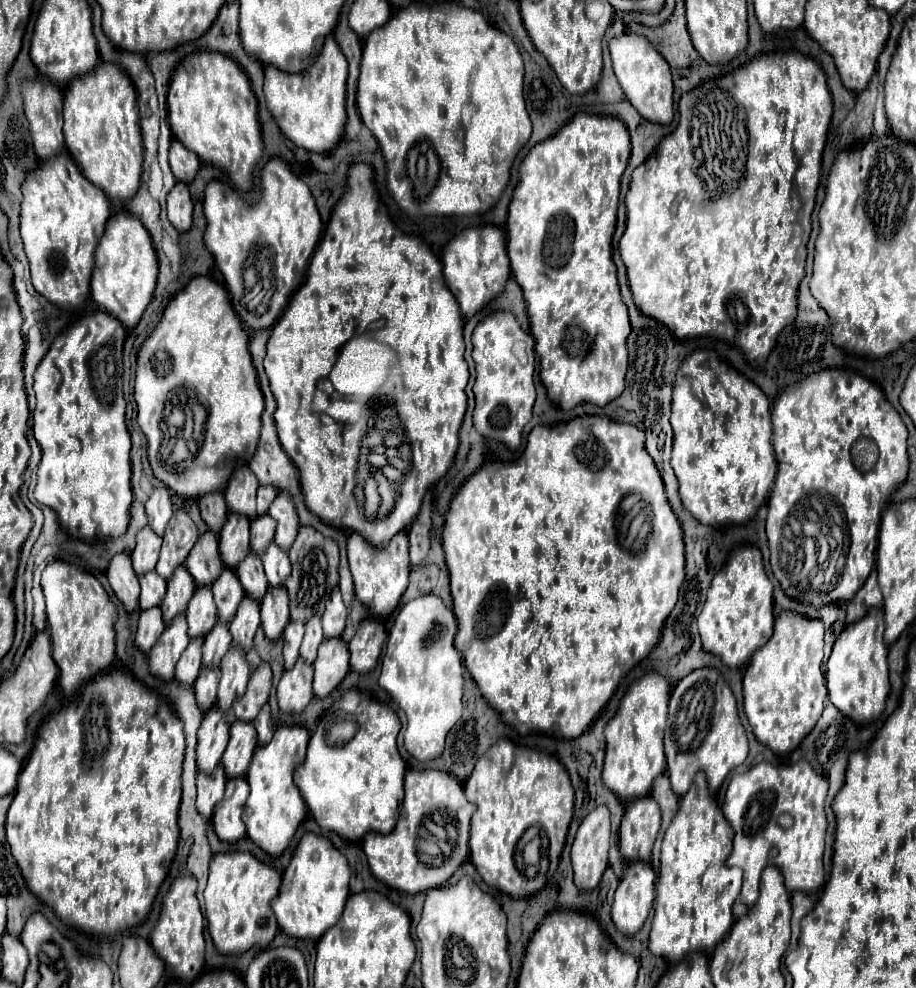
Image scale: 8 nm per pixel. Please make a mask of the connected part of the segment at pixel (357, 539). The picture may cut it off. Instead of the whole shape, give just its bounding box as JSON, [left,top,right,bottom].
[347,531,409,617]

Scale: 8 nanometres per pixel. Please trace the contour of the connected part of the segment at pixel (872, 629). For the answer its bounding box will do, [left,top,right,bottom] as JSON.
[825,609,889,723]

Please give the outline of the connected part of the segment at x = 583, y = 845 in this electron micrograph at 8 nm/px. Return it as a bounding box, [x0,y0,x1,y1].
[571,807,611,891]

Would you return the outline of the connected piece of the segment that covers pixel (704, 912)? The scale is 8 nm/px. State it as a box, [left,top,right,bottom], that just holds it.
[649,773,743,963]

